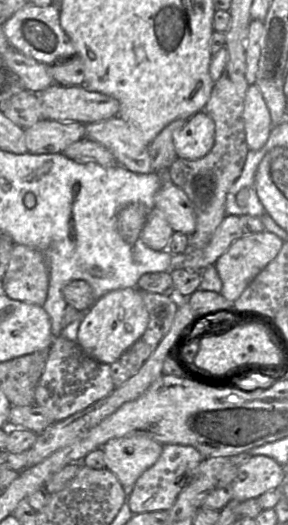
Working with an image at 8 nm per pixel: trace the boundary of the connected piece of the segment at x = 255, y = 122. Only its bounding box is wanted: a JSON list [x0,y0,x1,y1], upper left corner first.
[243,85,272,150]

